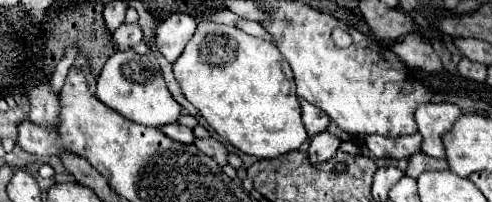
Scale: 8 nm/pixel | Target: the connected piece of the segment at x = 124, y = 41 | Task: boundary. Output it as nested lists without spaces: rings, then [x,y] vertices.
[[[123,23],[115,33],[113,33],[113,43],[119,49],[131,49],[133,45],[137,45],[143,39],[143,33],[139,29],[139,25],[127,25]]]

